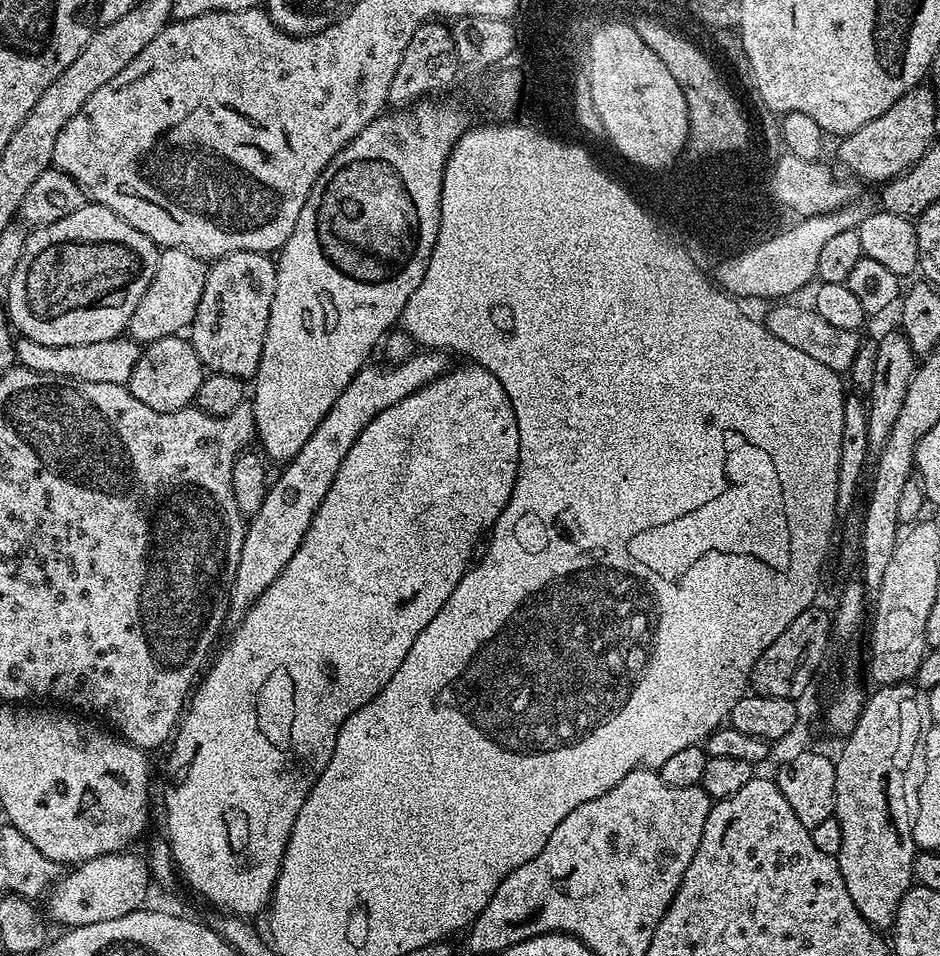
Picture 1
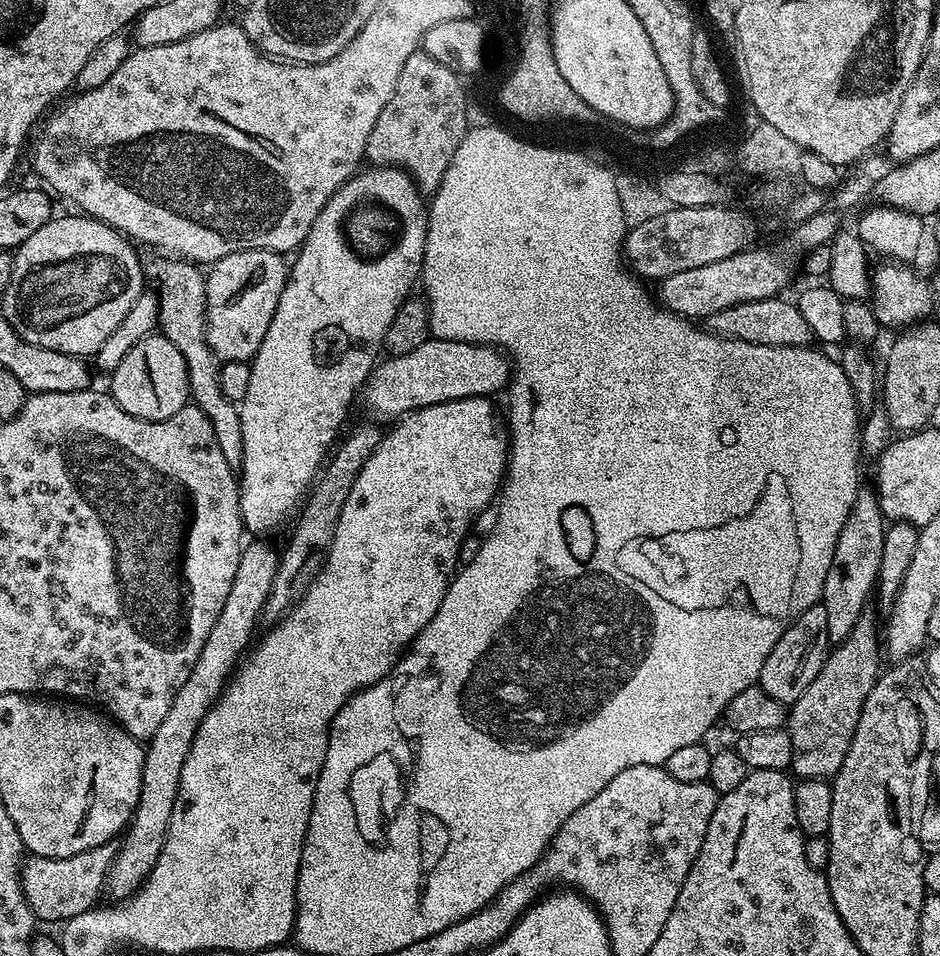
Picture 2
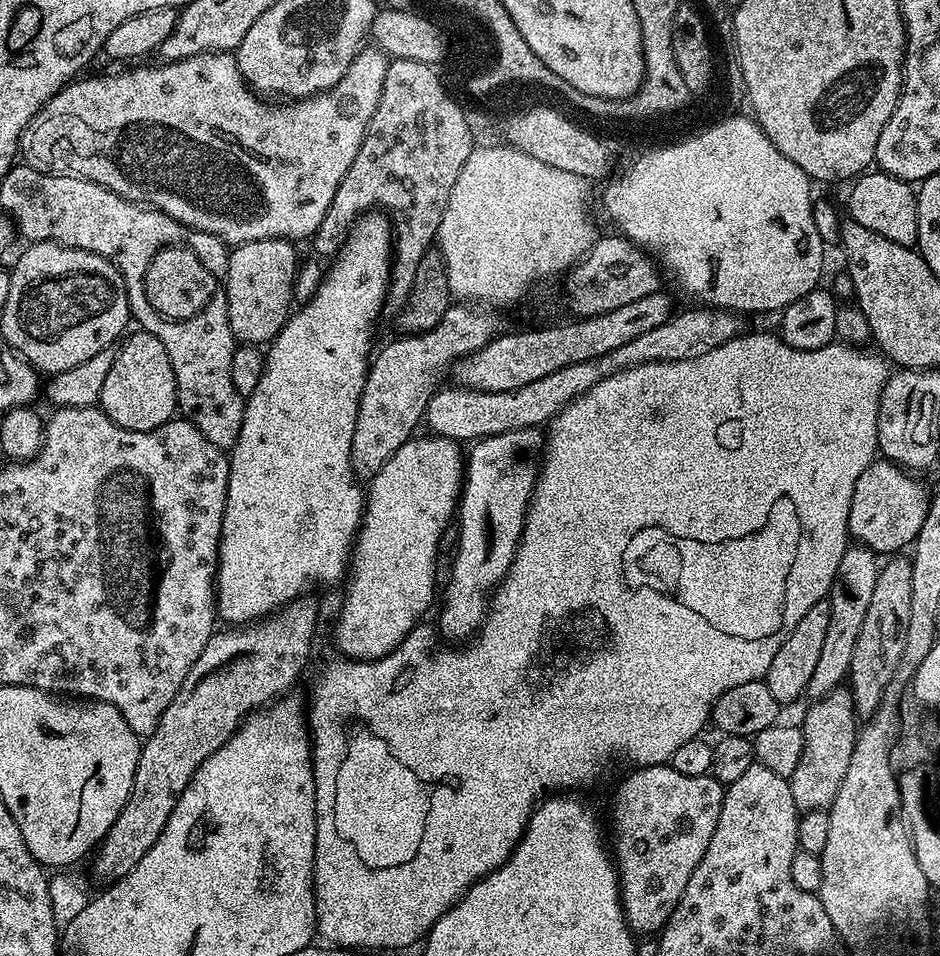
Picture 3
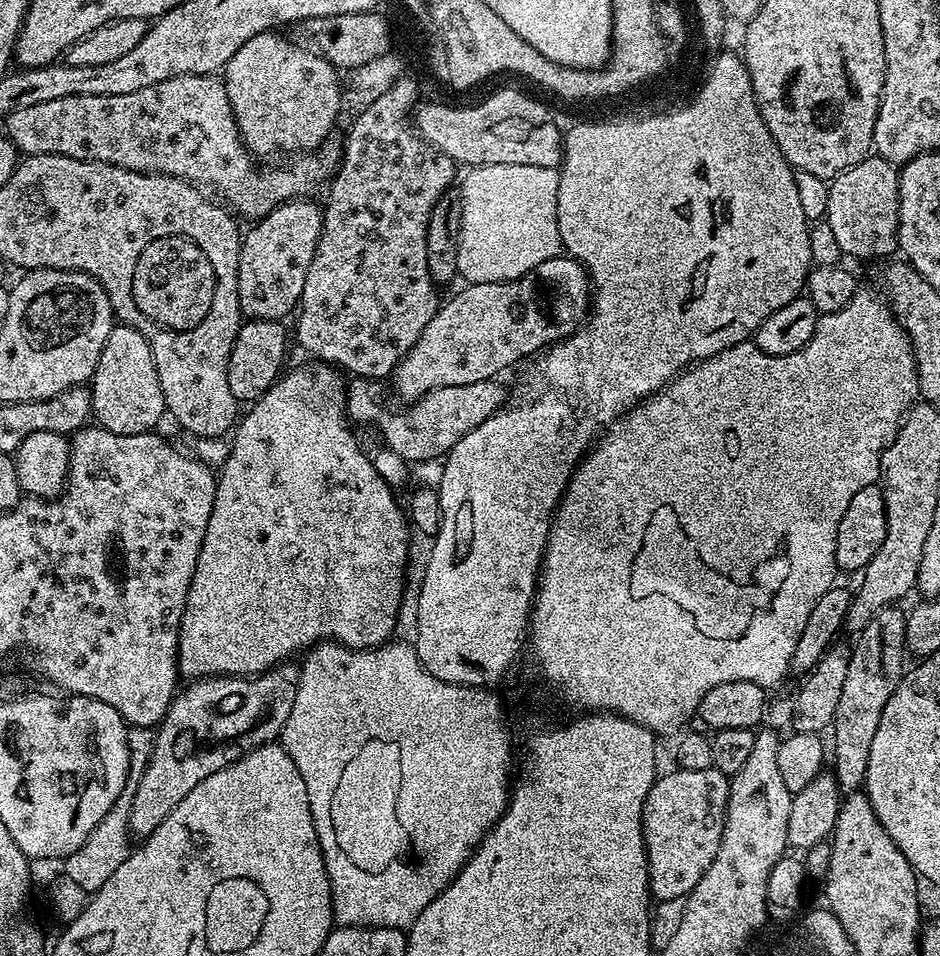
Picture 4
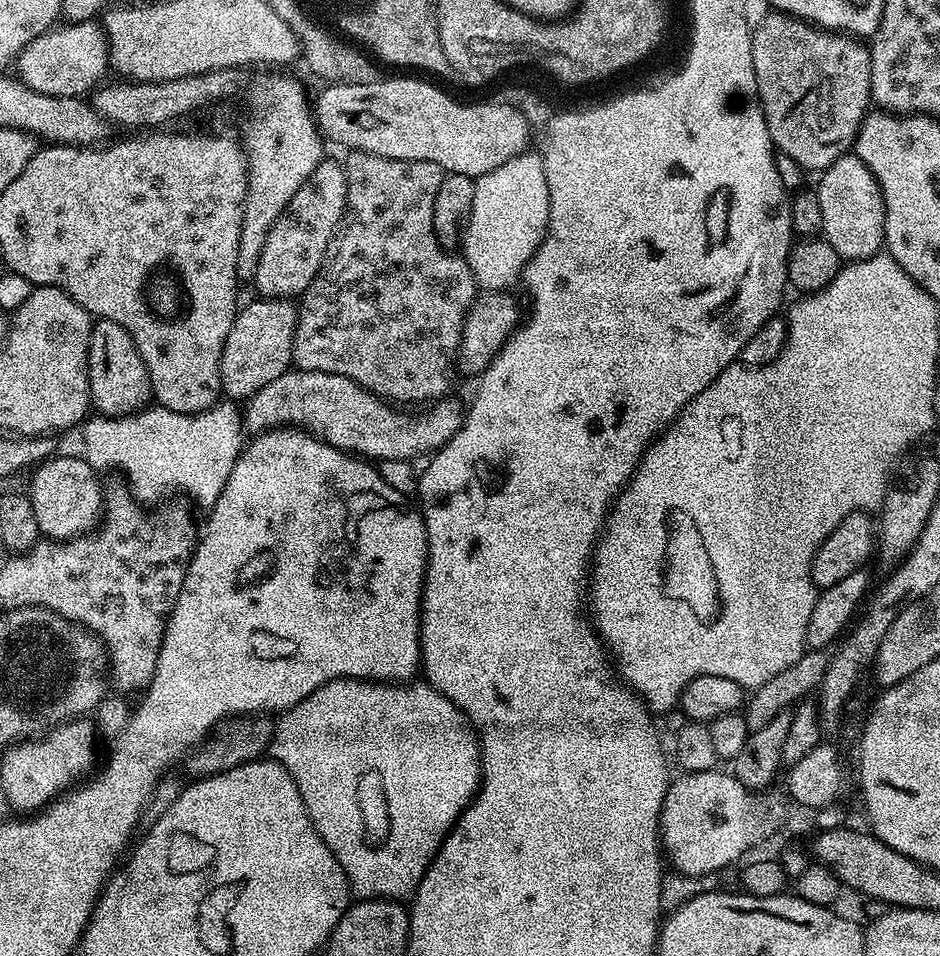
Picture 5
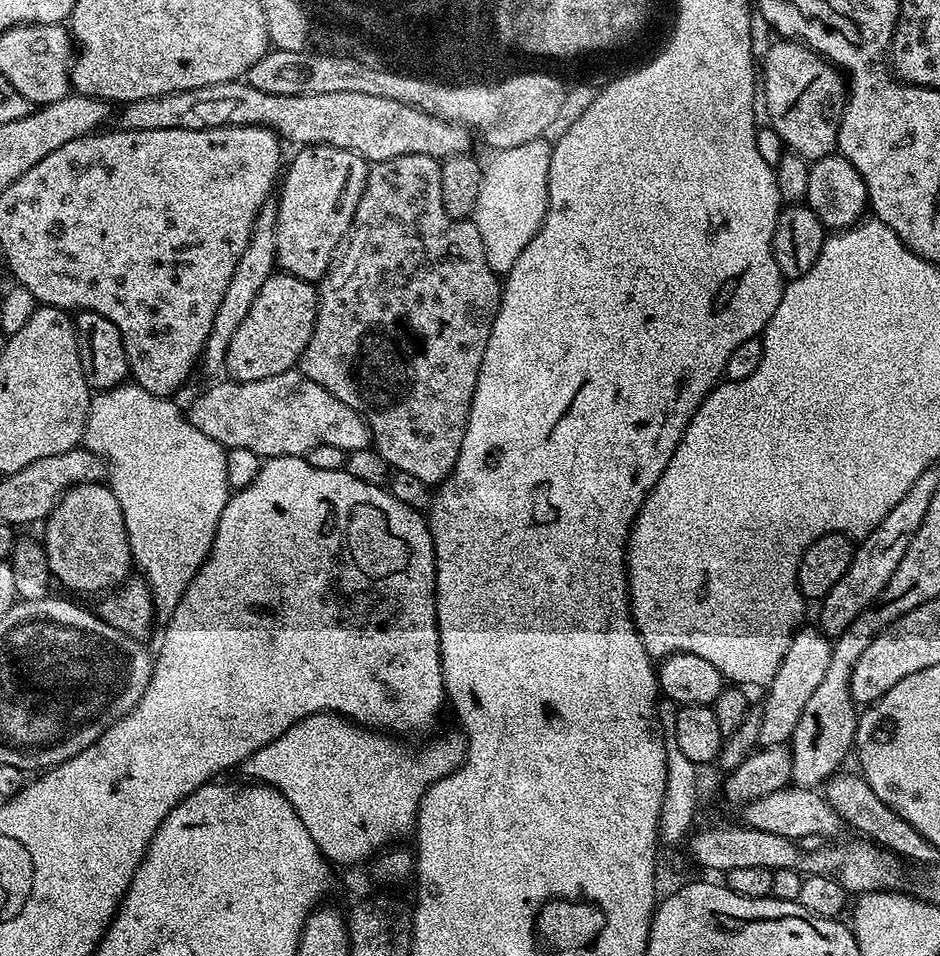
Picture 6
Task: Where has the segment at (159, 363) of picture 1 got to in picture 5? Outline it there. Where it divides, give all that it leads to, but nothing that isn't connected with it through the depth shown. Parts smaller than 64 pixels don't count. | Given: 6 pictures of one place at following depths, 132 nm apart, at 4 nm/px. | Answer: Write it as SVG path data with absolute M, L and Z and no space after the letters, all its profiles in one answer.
M97 319L92 325L88 351L88 391L95 411L101 416L132 416L136 412L143 412L153 399L150 378L142 362L142 354L138 354L134 338L125 328L118 326L118 322Z

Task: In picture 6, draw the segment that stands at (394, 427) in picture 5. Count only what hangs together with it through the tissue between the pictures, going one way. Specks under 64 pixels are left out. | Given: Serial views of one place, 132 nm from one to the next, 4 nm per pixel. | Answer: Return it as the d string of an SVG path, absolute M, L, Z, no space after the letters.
M299 370L274 374L274 378L262 378L262 382L246 382L245 384L240 384L236 380L227 378L221 380L221 384L216 384L213 388L206 389L205 392L193 402L192 409L187 409L186 415L191 424L198 426L198 430L202 430L202 434L214 438L214 442L224 445L225 449L241 448L242 450L253 451L258 457L271 458L274 456L307 457L309 455L308 451L310 451L311 448L337 448L341 454L347 454L354 450L362 450L363 448L369 447L370 433L368 423L364 421L363 416L350 406L346 406L346 402L338 402L338 398L334 398L334 394L330 394L330 390L322 390L322 386L318 386L318 382L310 382L310 378L306 378Z

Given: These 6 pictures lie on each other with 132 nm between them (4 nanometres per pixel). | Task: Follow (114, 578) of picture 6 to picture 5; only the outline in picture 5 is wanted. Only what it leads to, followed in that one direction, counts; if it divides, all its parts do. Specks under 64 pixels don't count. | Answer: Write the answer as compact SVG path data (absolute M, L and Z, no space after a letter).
M57 454L31 473L30 499L34 506L34 518L38 518L41 537L61 542L74 540L91 533L102 519L105 489L100 488L97 469L90 467L87 460L79 455L76 456Z

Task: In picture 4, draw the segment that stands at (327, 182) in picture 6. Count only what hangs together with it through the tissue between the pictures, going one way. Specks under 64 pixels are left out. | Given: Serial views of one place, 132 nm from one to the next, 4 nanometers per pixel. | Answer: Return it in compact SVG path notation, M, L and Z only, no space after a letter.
M308 198L287 200L243 233L238 258L238 302L245 317L283 321L284 316L291 317L297 311L306 270L310 270L310 262L314 262L314 250L324 221L321 205L312 202Z

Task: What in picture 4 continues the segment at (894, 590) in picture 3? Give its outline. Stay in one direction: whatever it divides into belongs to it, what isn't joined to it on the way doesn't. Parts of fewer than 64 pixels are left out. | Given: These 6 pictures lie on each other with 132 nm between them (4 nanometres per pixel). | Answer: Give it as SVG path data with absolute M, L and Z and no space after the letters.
M896 606L884 608L875 615L852 646L849 672L846 673L835 710L832 740L830 736L830 758L834 760L832 773L844 794L859 791L864 783L870 747L878 730L879 719L904 673L906 614L898 609Z

